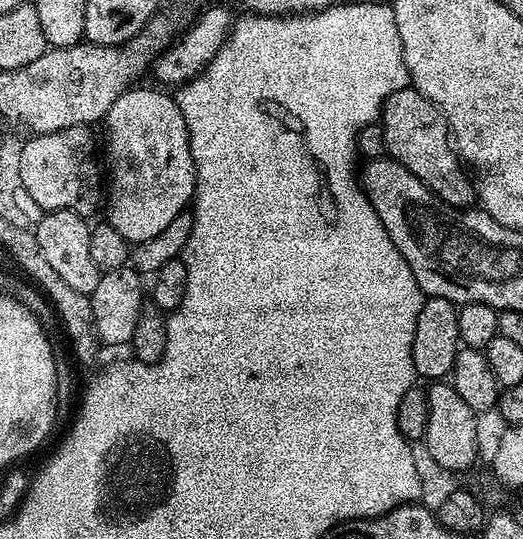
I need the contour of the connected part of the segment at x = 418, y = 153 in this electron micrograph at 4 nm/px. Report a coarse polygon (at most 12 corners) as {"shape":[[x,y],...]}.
{"shape":[[402,85],[380,122],[389,158],[433,195],[475,206],[450,126]]}

